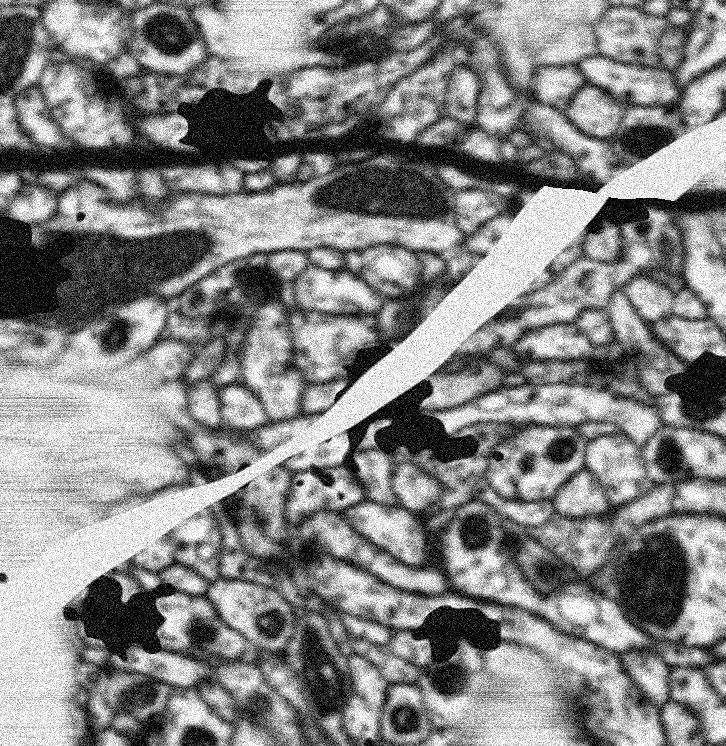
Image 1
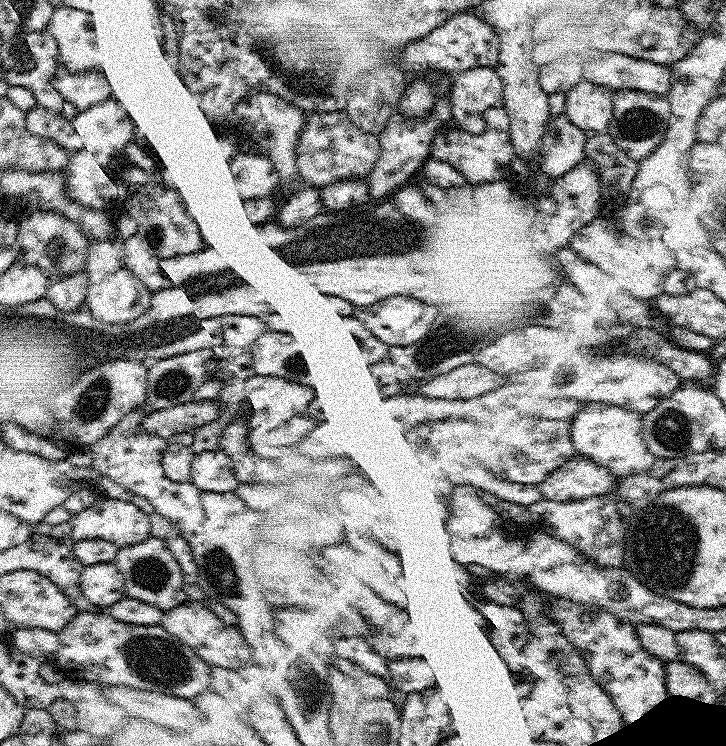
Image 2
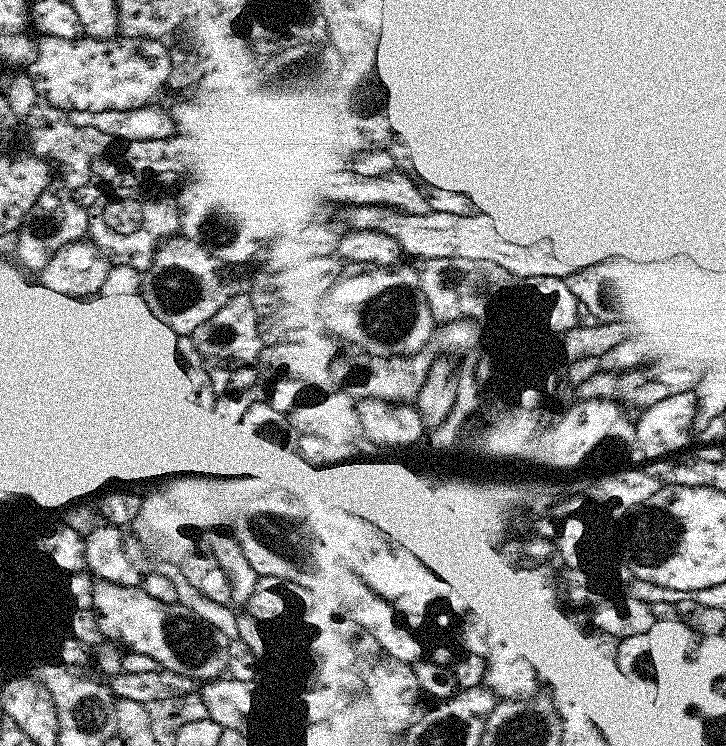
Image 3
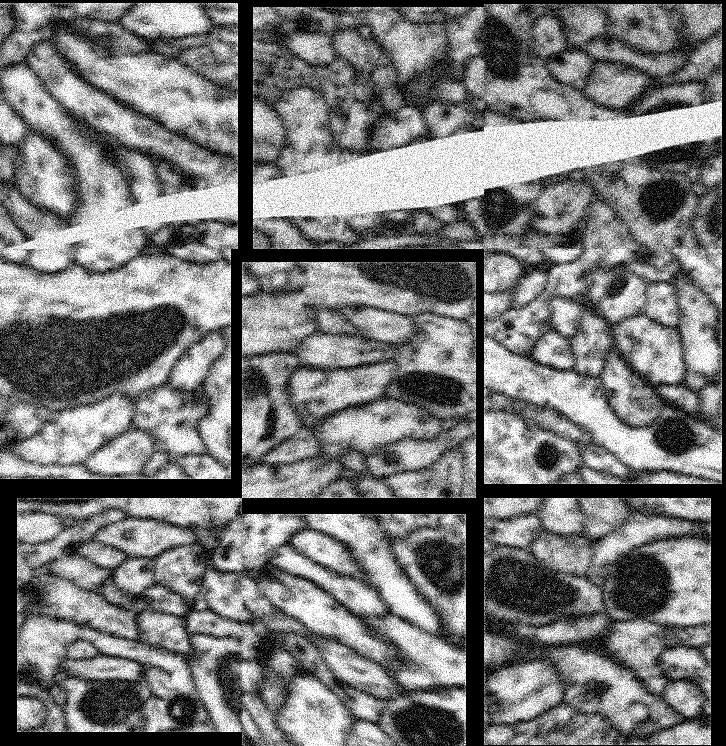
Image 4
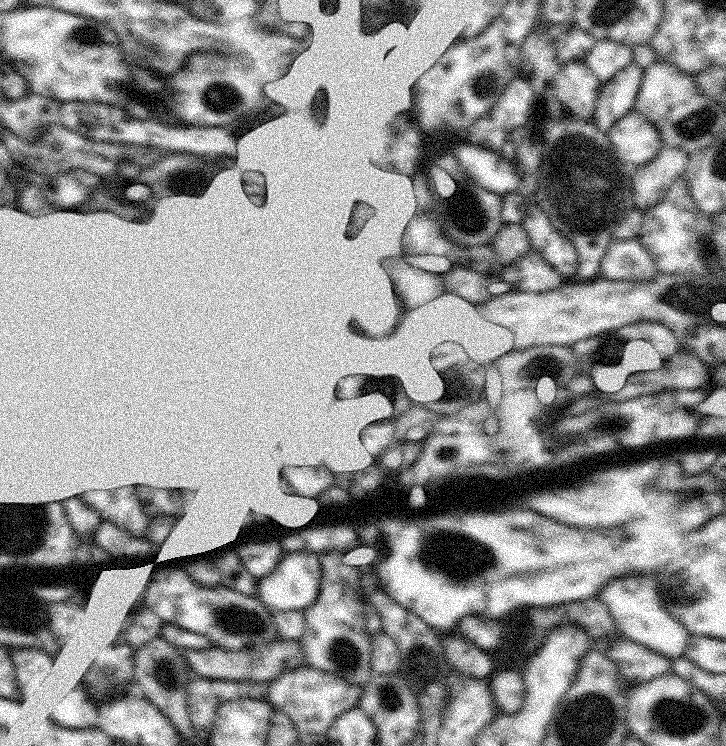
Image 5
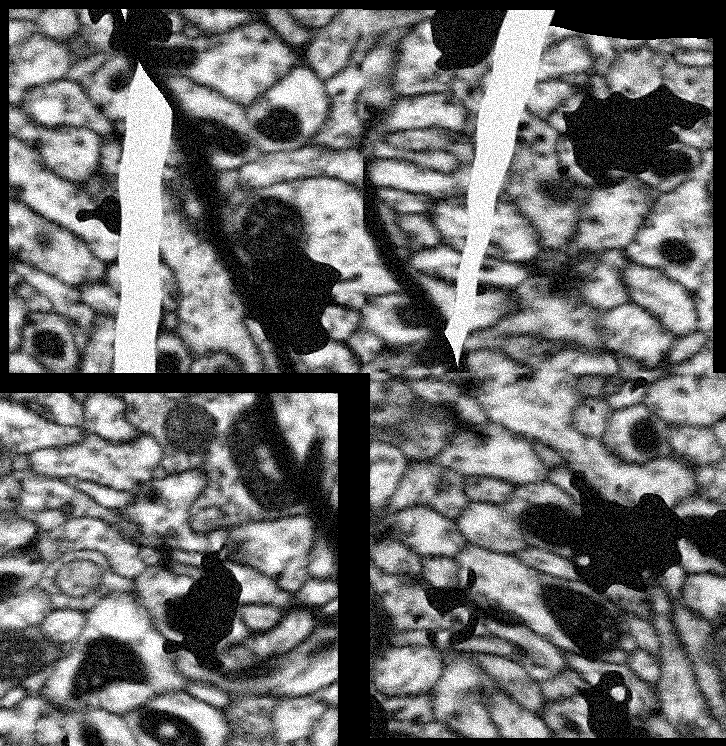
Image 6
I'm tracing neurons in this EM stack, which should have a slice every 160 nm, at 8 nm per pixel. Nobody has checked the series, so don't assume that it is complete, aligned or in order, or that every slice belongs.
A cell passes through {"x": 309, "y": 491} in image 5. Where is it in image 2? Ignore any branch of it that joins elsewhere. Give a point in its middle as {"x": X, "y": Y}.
{"x": 260, "y": 404}

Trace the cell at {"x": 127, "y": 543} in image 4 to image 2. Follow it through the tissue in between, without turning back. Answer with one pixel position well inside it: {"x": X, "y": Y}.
{"x": 122, "y": 522}

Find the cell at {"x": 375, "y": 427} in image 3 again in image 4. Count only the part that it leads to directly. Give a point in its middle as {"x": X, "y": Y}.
{"x": 302, "y": 446}

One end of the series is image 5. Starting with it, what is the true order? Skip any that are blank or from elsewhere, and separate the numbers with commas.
5, 3, 6, 2, 1, 4

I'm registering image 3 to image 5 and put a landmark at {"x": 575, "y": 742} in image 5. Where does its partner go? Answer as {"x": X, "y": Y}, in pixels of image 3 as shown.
{"x": 523, "y": 745}

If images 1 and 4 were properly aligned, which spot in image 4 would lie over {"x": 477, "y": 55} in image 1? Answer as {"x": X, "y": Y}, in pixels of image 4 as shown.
{"x": 491, "y": 41}

